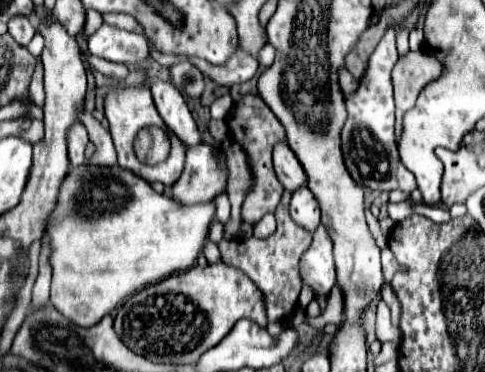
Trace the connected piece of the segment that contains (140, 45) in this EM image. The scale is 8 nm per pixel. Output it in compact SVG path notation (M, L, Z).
M103 22L95 34L89 38L89 52L93 56L105 58L109 62L121 64L143 64L149 58L147 42L129 30L119 30Z

